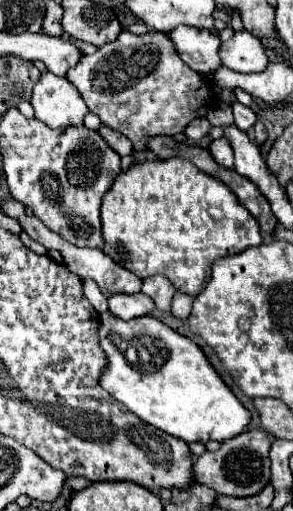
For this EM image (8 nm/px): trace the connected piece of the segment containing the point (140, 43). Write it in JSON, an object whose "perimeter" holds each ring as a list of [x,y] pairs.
{"perimeter":[[[123,30],[115,42],[105,44],[95,54],[83,56],[83,60],[67,72],[67,80],[71,80],[81,92],[87,108],[101,118],[101,122],[123,136],[127,136],[135,150],[145,150],[147,136],[167,134],[175,136],[187,128],[195,118],[205,118],[213,106],[213,82],[211,78],[203,78],[195,70],[191,70],[177,54],[173,42],[165,32],[147,32],[147,34],[131,34]]]}

